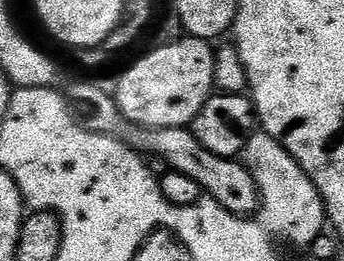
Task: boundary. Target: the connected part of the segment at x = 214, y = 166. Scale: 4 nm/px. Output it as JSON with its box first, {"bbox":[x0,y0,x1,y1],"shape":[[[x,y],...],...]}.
{"bbox":[149,126,260,216],"shape":[[[185,126],[164,128],[151,133],[149,137],[153,153],[166,160],[171,171],[188,176],[188,180],[196,180],[199,191],[205,192],[228,213],[250,216],[259,209],[260,199],[256,180],[238,158],[225,158],[216,156],[216,152],[208,152],[208,148],[204,148],[204,144],[196,140],[193,129]]]}

